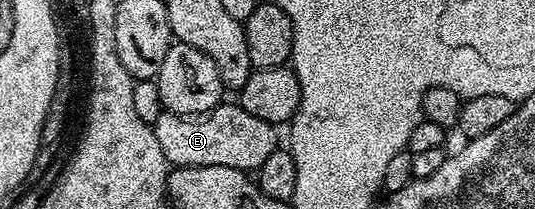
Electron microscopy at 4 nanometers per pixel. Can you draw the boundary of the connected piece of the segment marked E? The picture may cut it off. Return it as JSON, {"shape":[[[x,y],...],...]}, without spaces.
{"shape":[[[222,102],[203,116],[176,116],[173,112],[162,111],[152,125],[165,159],[178,168],[227,166],[248,173],[261,168],[279,146],[278,129],[263,122],[263,118],[255,118],[255,114],[247,114],[237,102]]]}

